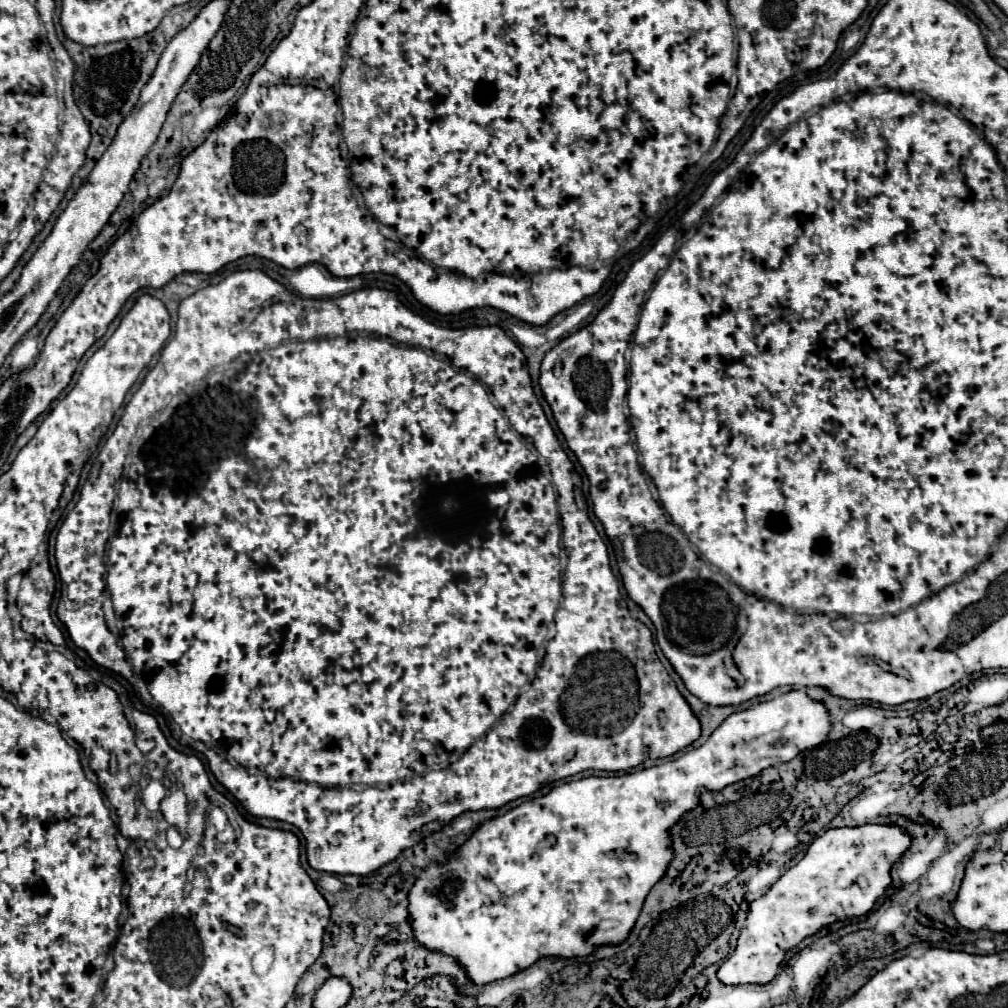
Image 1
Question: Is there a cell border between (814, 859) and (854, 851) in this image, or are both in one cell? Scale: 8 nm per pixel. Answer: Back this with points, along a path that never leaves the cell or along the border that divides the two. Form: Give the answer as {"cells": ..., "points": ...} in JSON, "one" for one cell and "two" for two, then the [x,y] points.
{"cells":"one","points":[[834,855]]}

